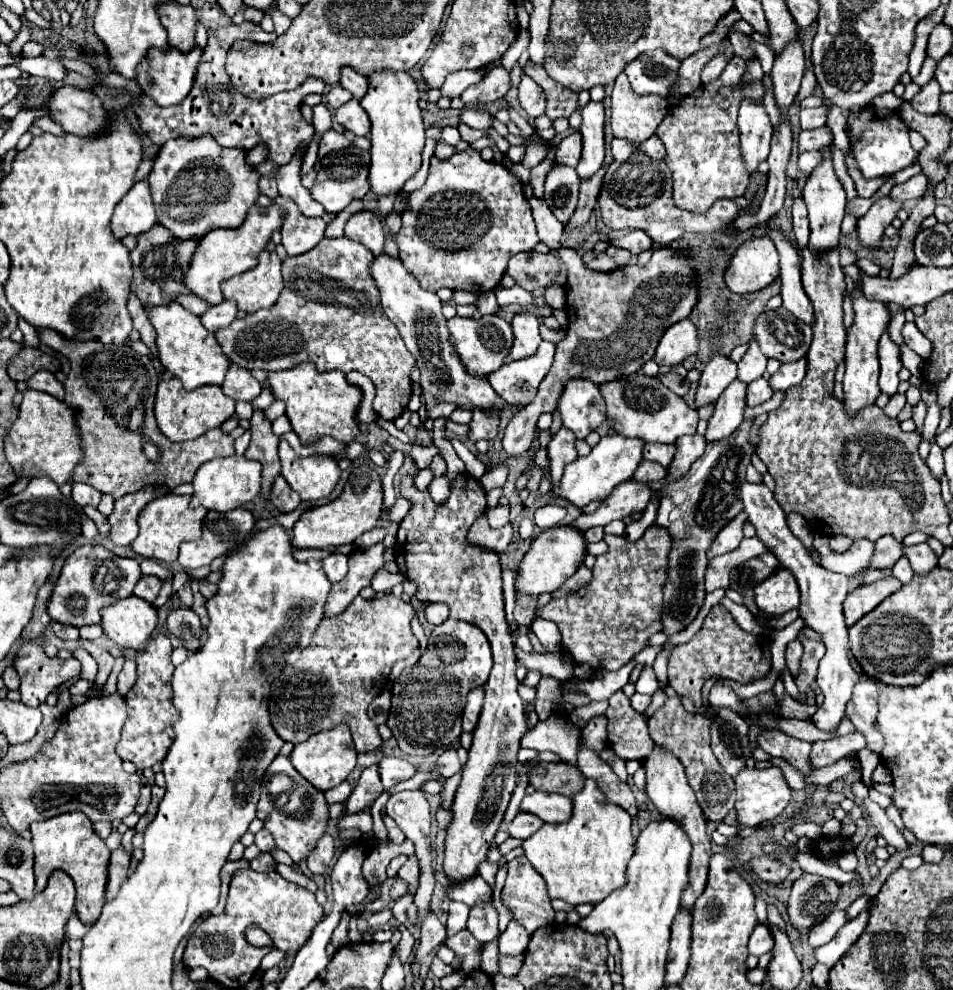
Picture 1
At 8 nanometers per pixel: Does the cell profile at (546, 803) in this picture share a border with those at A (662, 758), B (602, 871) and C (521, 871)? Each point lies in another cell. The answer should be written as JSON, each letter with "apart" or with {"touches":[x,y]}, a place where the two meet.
{"A":"apart","B":{"touches":[566,820]},"C":"apart"}

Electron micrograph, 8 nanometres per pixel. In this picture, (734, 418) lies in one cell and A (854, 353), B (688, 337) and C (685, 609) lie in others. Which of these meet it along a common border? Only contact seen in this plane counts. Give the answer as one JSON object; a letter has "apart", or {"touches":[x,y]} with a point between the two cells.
{"A":"apart","B":"apart","C":{"touches":[728,436]}}

